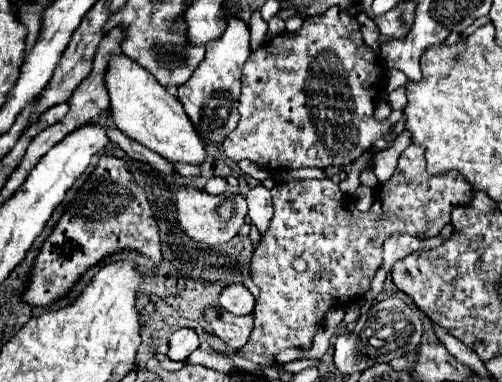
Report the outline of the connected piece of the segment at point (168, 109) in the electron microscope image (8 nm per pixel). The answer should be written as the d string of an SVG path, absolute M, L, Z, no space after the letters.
M113 55L105 71L105 87L111 99L111 117L117 129L121 129L133 141L145 145L147 149L159 153L167 161L201 165L205 159L205 149L189 121L183 105L165 87L161 87L155 77L125 55Z

